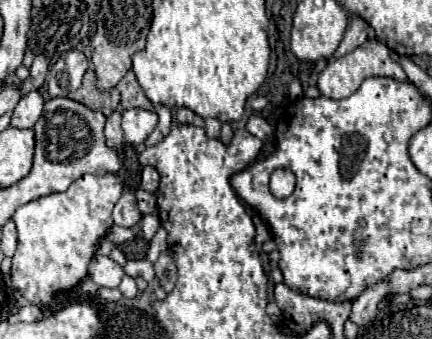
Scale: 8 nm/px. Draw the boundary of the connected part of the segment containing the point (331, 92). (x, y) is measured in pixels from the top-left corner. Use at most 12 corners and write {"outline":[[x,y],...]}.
{"outline":[[378,40],[328,62],[318,90],[340,100],[370,76],[406,80]]}

